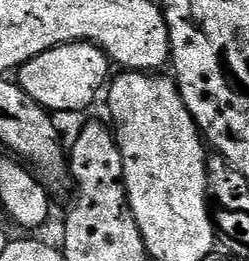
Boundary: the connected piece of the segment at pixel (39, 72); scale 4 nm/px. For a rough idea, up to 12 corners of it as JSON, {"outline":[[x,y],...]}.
{"outline":[[62,44],[17,69],[47,112],[82,112],[112,65],[95,44]]}

